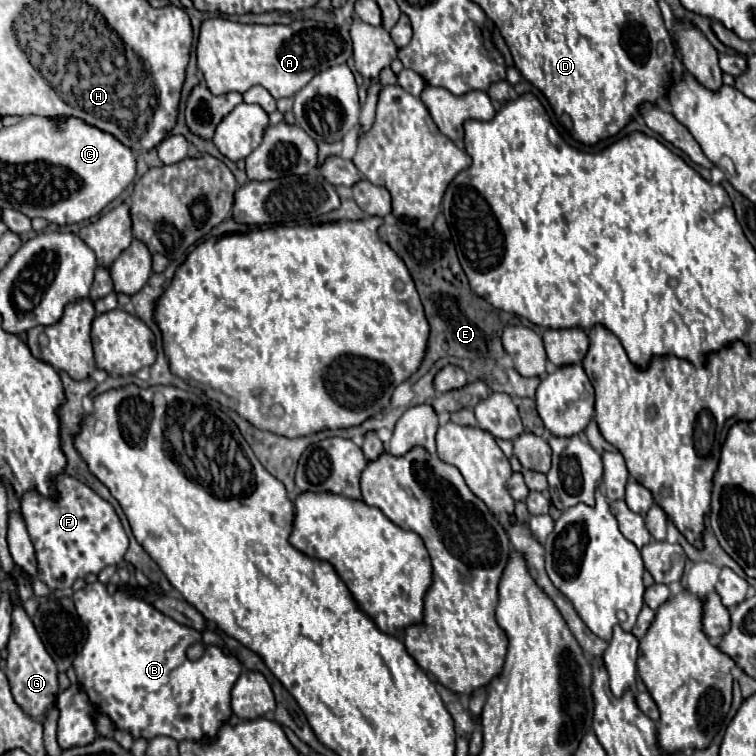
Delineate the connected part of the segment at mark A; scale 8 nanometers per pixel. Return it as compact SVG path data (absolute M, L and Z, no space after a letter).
M207 18L201 24L199 42L197 42L197 64L203 72L203 80L207 82L213 94L227 94L231 90L245 92L251 86L265 86L275 100L295 96L315 74L345 64L353 56L351 36L349 30L339 28L329 22L315 22L315 20L297 20L291 24L239 24L227 18Z

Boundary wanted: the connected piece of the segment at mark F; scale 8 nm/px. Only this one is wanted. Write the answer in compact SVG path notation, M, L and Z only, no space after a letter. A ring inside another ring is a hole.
M59 474L55 488L57 496L51 498L41 496L37 490L25 492L21 496L21 514L35 548L37 578L51 590L65 590L77 578L99 574L105 566L119 564L129 546L129 538L115 508L87 484L69 474Z

